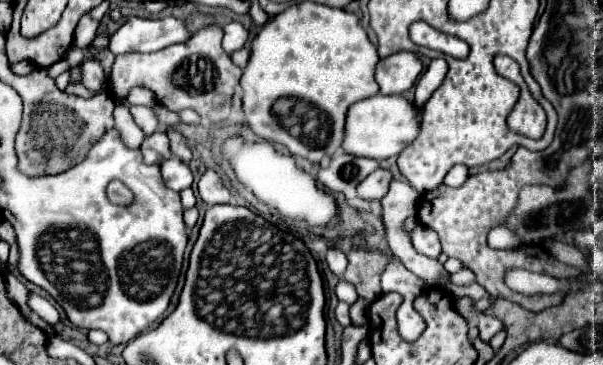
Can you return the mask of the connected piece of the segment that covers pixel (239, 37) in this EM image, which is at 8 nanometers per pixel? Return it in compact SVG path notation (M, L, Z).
M229 22L223 28L223 32L225 32L223 38L225 38L225 50L227 50L227 54L233 54L233 52L241 50L245 46L247 38L249 38L249 32L245 30L245 26L241 22Z

